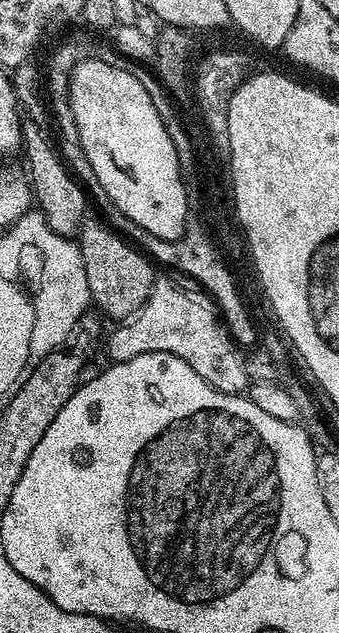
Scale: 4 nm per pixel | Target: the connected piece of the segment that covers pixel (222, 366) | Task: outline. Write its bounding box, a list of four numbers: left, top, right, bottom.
[106,277,252,394]

